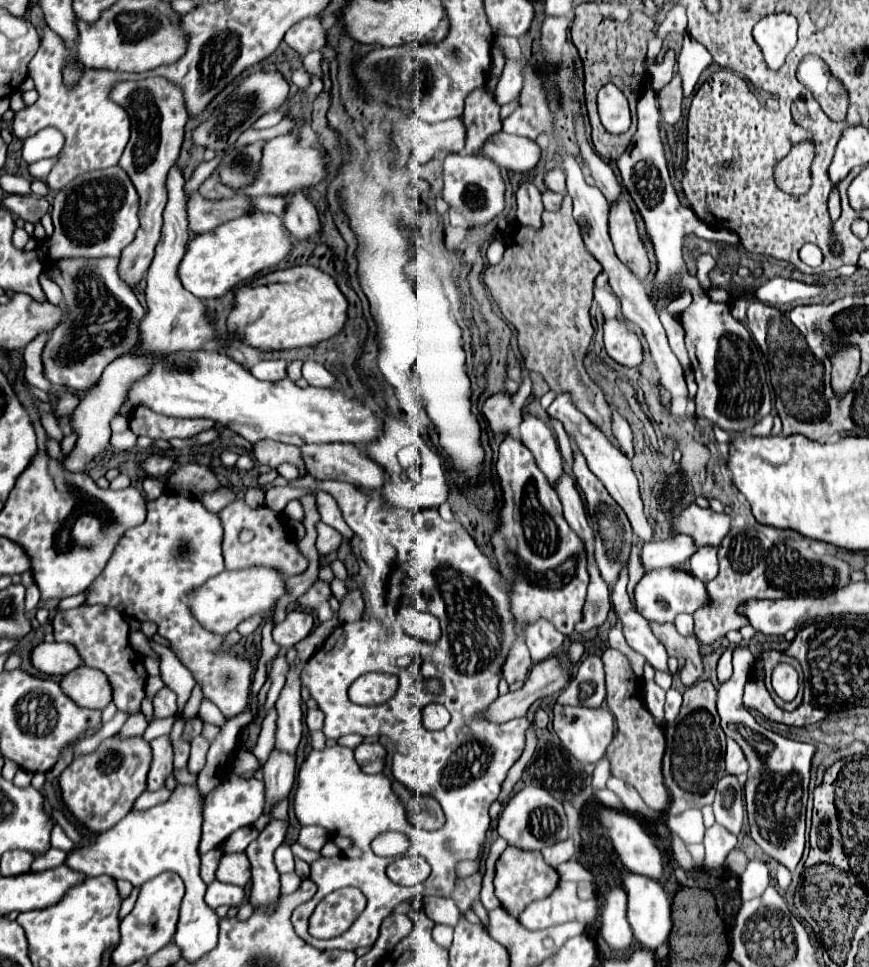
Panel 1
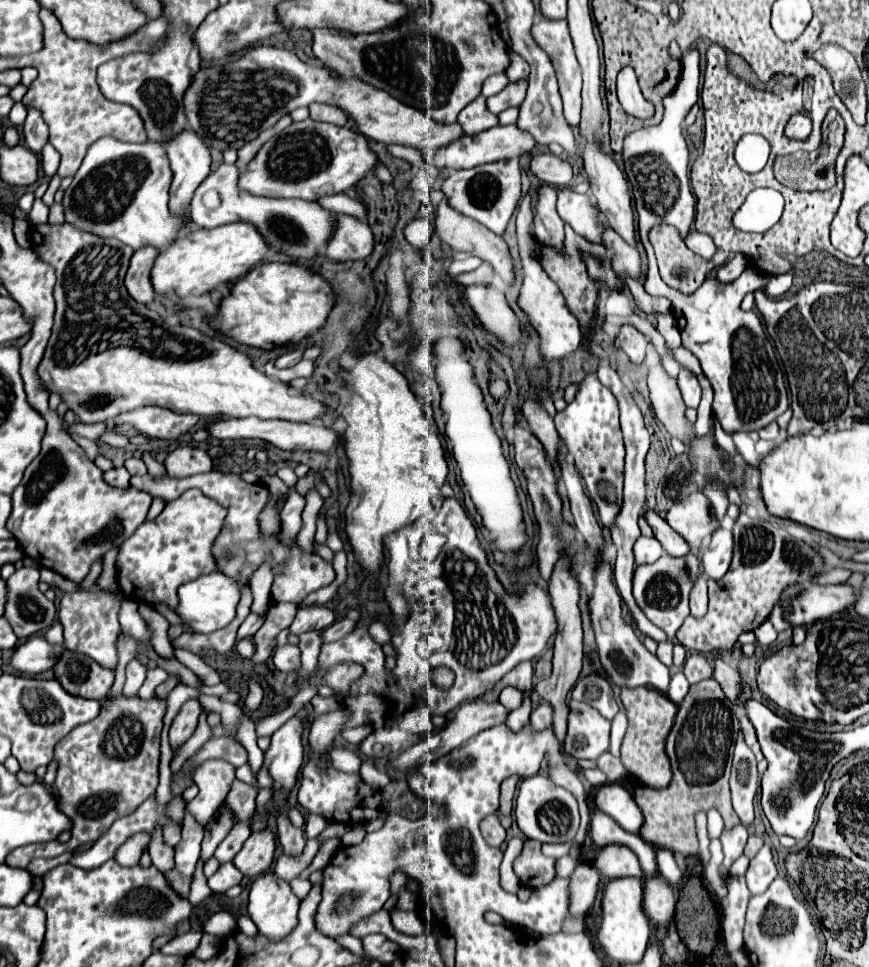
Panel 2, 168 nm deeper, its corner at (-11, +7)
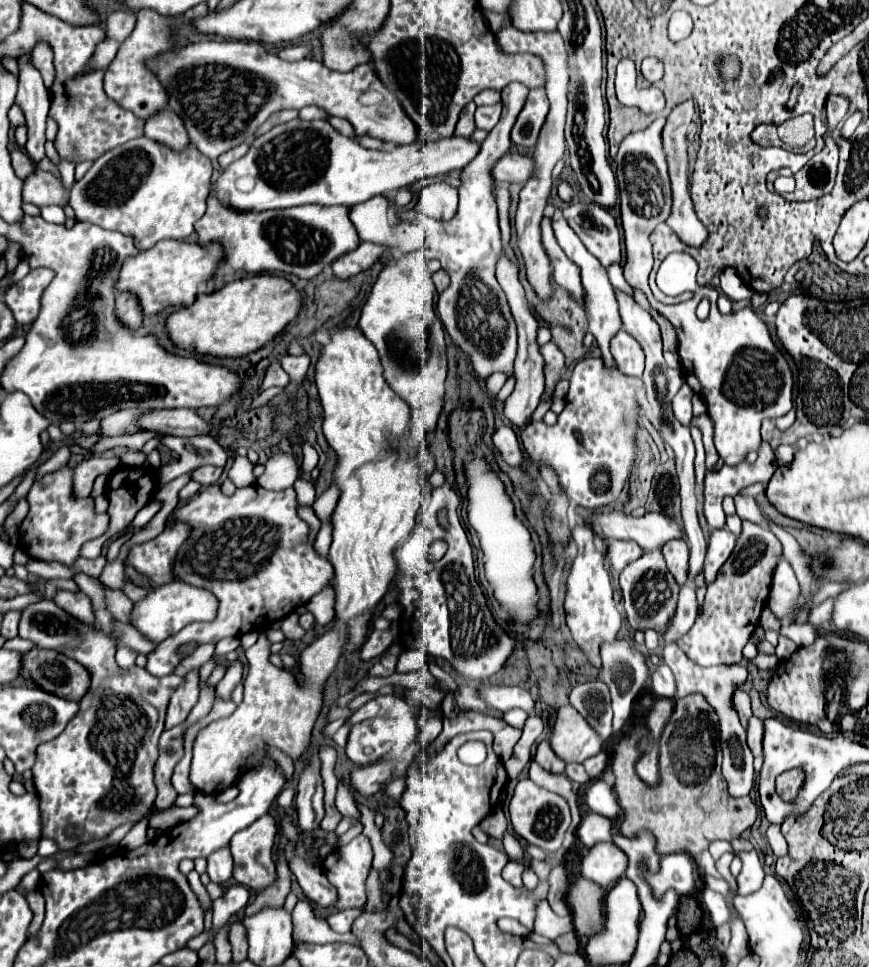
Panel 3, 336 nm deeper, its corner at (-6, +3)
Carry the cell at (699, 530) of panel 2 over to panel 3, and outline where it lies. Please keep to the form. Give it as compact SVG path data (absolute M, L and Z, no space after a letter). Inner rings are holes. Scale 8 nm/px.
M593 513L589 519L597 539L635 541L643 551L661 549L669 539L679 539L679 525L663 513L645 513L643 517L627 517L625 513Z

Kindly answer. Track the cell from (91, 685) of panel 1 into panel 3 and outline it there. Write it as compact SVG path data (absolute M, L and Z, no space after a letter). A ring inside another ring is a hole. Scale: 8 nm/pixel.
M49 649L21 653L21 677L31 677L43 691L69 701L79 701L89 689L91 679L81 663Z

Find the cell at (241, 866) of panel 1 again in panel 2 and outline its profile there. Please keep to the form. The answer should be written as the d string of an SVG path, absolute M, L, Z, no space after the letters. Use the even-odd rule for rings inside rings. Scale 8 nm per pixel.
M270 829L252 833L250 839L242 845L238 855L232 859L234 867L246 877L258 877L272 867L276 851L274 833Z

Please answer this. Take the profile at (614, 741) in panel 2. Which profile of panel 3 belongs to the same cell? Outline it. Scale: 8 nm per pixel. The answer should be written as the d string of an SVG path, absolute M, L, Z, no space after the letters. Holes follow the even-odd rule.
M623 639L613 641L611 645L603 645L601 657L603 657L603 671L599 673L599 679L603 679L609 685L609 689L611 689L611 697L613 697L613 731L621 733L623 727L631 719L631 705L633 705L637 693L643 689L643 685L647 681L649 669L645 665L643 653L639 653L637 649L633 649Z

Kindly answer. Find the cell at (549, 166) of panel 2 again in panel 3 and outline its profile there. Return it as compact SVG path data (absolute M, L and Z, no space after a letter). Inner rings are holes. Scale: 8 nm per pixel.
M509 151L495 161L495 165L491 167L491 175L497 183L503 183L503 185L525 183L527 177L531 175L531 159L515 151Z

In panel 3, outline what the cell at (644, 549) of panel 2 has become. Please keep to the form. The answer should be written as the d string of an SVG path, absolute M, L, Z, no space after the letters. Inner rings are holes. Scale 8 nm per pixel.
M607 541L605 545L605 561L615 571L625 569L631 561L641 557L641 553L639 545L631 545L631 541Z

